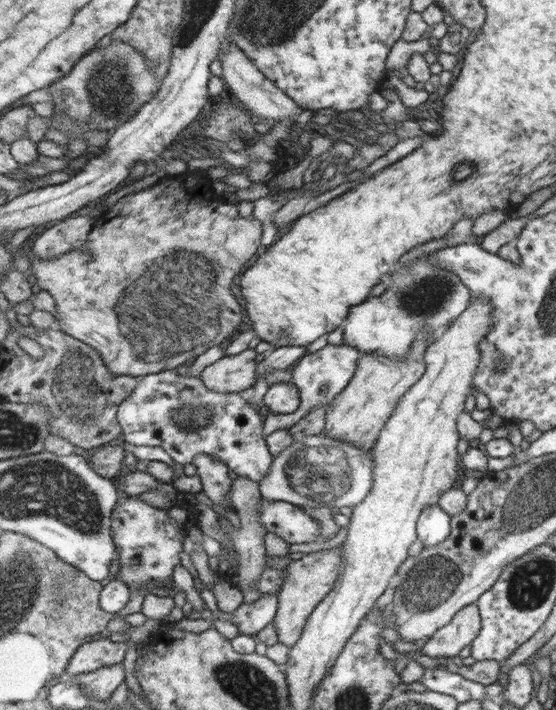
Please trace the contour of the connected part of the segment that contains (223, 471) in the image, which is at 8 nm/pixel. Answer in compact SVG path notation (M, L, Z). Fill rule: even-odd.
M202 452L192 462L198 468L205 499L210 504L221 506L223 500L228 498L232 479L228 477L228 468L222 461L214 460L207 453Z

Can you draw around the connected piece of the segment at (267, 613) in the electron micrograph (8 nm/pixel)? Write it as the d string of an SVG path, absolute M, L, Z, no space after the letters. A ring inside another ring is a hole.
M274 592L261 596L260 600L252 605L243 603L234 613L230 613L226 620L237 625L240 634L258 634L275 617L279 608L277 594Z

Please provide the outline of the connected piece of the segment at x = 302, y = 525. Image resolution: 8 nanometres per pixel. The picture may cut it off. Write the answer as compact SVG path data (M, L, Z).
M261 497L259 501L259 524L268 532L282 538L290 545L304 544L318 541L321 534L319 523L302 507L286 501L270 501Z

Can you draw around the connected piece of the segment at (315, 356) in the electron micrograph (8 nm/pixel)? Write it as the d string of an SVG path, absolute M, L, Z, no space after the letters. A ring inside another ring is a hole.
M344 344L326 345L314 353L308 353L298 360L297 364L290 368L292 379L291 381L297 386L300 393L300 406L290 414L276 414L268 412L266 426L262 428L262 433L269 435L278 429L288 429L294 426L296 422L302 420L310 410L314 408L326 407L327 405L340 394L350 379L354 376L357 369L358 359L362 355L356 347Z

